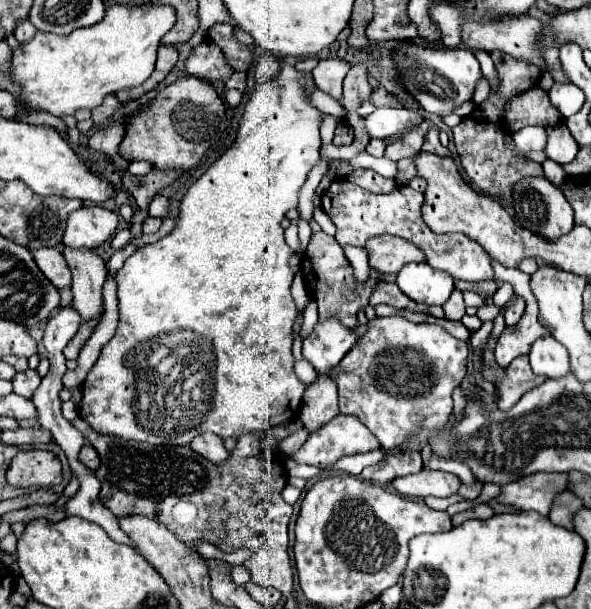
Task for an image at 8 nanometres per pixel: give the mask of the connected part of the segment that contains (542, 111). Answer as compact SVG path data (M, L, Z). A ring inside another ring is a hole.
M532 87L526 93L514 97L506 105L506 127L510 133L526 125L558 125L562 123L560 111L550 103L544 89Z

